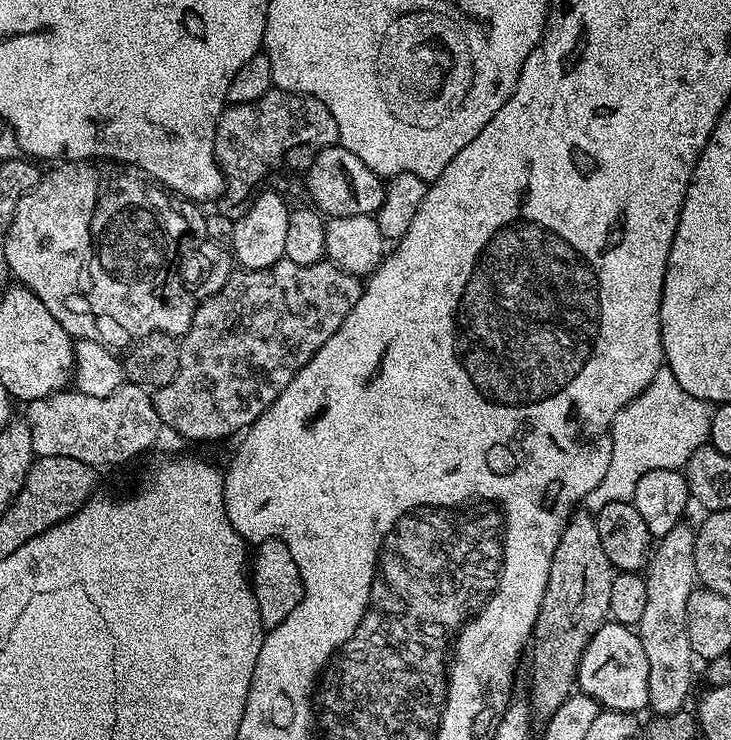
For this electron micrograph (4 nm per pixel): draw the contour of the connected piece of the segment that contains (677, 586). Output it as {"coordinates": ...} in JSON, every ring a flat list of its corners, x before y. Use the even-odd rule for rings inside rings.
{"coordinates":[[676,524,674,530,659,537,658,543,651,549,644,576,646,611,638,625,638,635,644,647,647,667,653,673,661,671,670,679,689,674,690,658,692,659,693,655,686,630,686,602,697,583,694,566,696,534,691,527,688,529,686,524]]}

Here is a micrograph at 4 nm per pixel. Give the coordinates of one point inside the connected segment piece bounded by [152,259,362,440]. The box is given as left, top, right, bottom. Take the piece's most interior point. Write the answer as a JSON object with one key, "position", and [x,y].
{"position":[246,342]}

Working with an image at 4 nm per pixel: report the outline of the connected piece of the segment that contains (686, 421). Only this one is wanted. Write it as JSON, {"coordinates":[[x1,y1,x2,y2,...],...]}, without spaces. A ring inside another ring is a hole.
{"coordinates":[[660,368,647,388,619,413,613,423,612,457,606,478,582,501,583,507,594,514,611,504,631,501,634,486,642,474,663,468,683,469,690,454,709,443,713,415,709,401,686,393,670,369]]}

